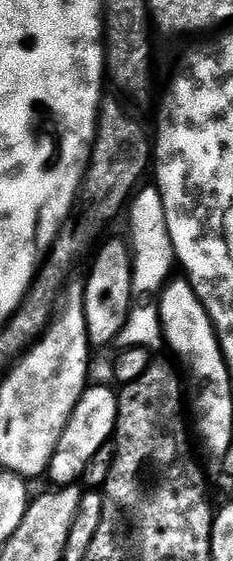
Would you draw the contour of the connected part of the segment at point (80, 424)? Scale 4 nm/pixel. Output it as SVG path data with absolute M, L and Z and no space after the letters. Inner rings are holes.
M86 386L81 399L75 405L71 417L67 421L67 429L63 429L63 437L59 437L59 445L55 445L55 453L49 462L47 479L57 487L72 487L84 476L87 461L99 453L114 438L117 429L117 397L118 392L109 387Z

